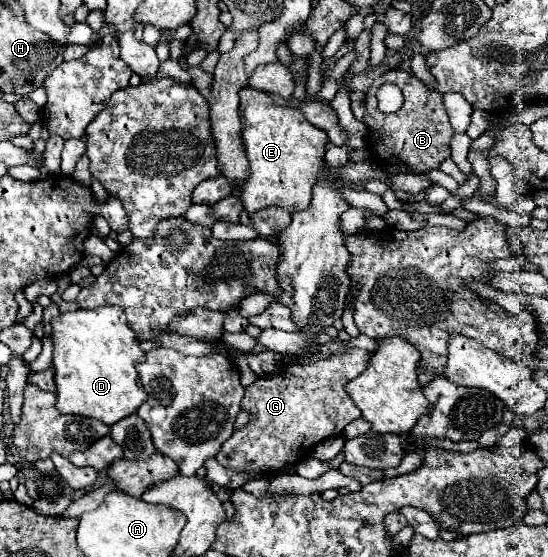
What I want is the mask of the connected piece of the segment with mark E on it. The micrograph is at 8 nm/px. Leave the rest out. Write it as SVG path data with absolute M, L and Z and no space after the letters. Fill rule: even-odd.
M252 87L240 91L242 141L250 165L248 179L240 185L240 201L248 213L256 213L268 205L278 205L290 213L302 211L312 201L312 187L324 163L328 135L314 127L298 109L276 105L268 93Z

